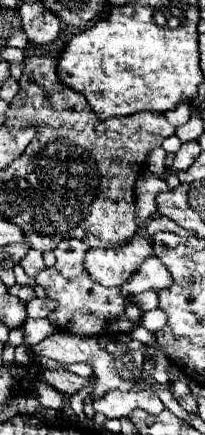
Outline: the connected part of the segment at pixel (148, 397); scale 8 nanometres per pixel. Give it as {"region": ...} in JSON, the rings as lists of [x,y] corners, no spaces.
{"region":[[[111,391],[101,399],[93,401],[95,411],[101,411],[107,419],[123,419],[133,413],[133,409],[143,409],[149,415],[157,415],[165,409],[157,393],[149,391]]]}

